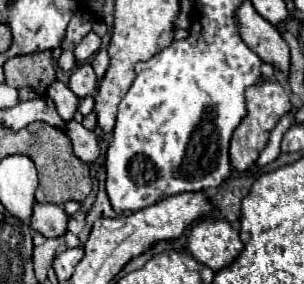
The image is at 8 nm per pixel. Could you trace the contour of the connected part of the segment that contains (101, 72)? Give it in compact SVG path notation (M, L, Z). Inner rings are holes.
M104 39L104 43L102 43L100 51L94 55L94 61L92 61L92 69L94 69L96 77L98 77L98 81L102 81L102 77L106 75L108 65L110 65L110 57L108 57L108 51L106 51L106 49L108 49L106 41L108 41L108 39Z

